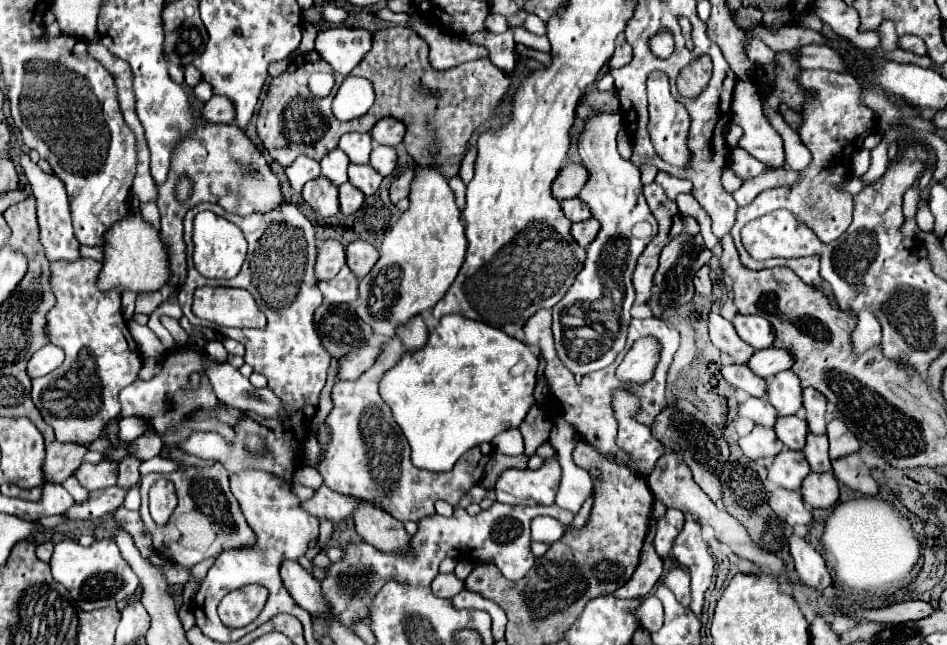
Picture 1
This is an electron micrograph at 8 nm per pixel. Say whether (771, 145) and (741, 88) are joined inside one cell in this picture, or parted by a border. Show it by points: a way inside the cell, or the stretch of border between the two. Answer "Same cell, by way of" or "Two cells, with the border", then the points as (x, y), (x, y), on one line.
Same cell, by way of (756, 135)

